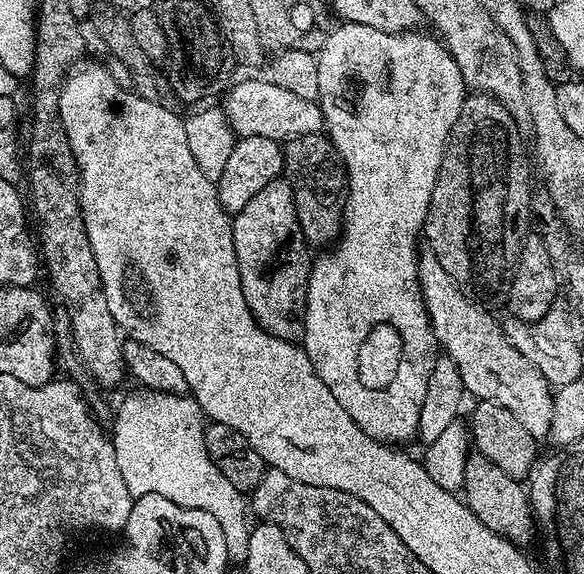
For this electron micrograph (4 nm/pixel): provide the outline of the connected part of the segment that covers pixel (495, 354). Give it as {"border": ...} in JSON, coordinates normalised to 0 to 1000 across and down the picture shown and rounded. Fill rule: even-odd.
{"border":[[[728,432],[716,441],[714,472],[741,587],[748,591],[750,605],[786,641],[798,688],[810,692],[812,686],[812,695],[868,711],[868,718],[875,718],[913,763],[938,765],[947,746],[950,686],[923,641],[872,598],[863,566],[844,549],[849,545],[810,524],[777,484],[765,481],[765,467],[752,460],[752,446],[745,446],[741,436]]]}

